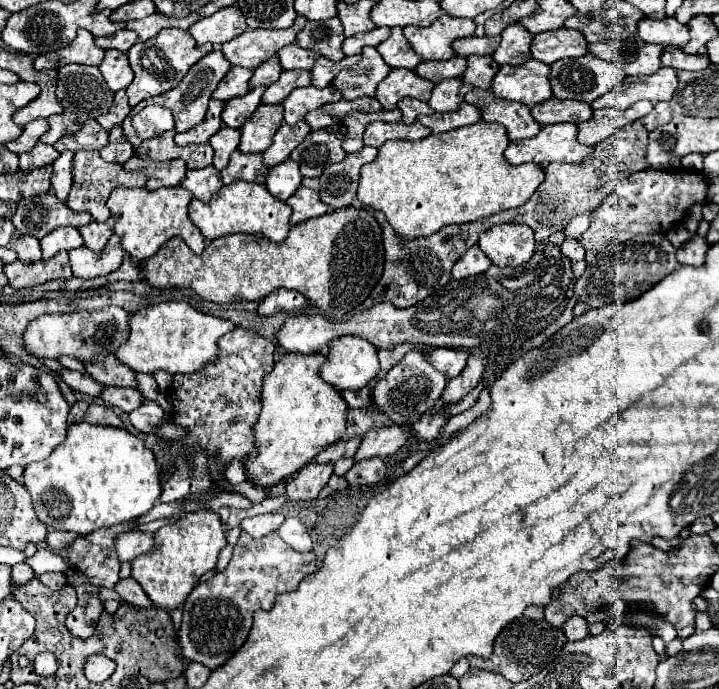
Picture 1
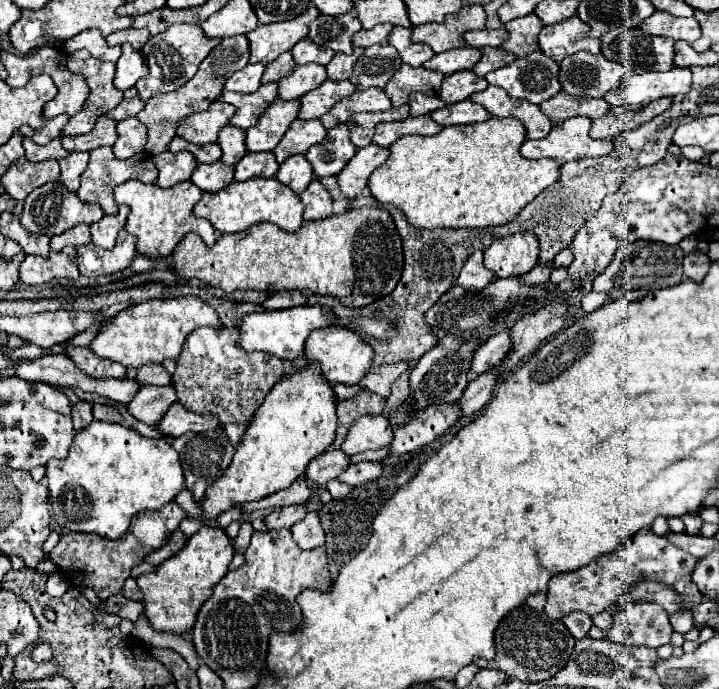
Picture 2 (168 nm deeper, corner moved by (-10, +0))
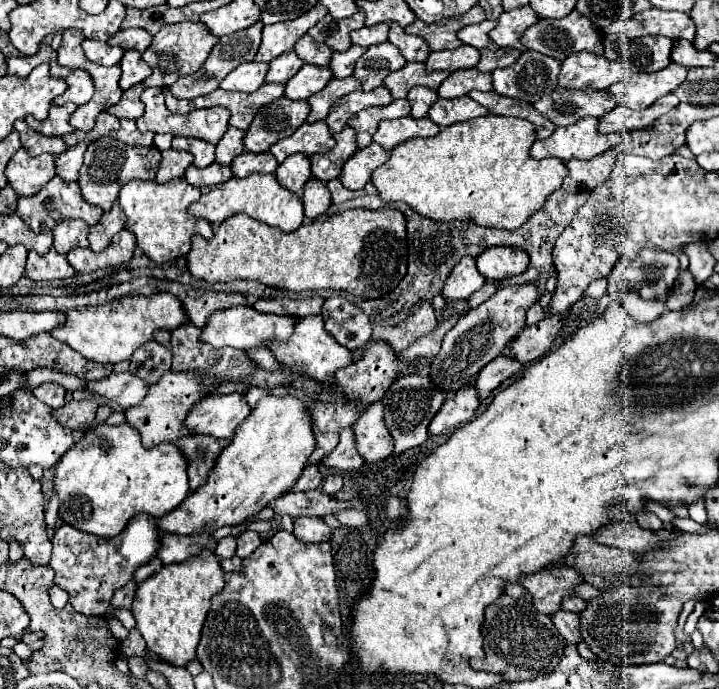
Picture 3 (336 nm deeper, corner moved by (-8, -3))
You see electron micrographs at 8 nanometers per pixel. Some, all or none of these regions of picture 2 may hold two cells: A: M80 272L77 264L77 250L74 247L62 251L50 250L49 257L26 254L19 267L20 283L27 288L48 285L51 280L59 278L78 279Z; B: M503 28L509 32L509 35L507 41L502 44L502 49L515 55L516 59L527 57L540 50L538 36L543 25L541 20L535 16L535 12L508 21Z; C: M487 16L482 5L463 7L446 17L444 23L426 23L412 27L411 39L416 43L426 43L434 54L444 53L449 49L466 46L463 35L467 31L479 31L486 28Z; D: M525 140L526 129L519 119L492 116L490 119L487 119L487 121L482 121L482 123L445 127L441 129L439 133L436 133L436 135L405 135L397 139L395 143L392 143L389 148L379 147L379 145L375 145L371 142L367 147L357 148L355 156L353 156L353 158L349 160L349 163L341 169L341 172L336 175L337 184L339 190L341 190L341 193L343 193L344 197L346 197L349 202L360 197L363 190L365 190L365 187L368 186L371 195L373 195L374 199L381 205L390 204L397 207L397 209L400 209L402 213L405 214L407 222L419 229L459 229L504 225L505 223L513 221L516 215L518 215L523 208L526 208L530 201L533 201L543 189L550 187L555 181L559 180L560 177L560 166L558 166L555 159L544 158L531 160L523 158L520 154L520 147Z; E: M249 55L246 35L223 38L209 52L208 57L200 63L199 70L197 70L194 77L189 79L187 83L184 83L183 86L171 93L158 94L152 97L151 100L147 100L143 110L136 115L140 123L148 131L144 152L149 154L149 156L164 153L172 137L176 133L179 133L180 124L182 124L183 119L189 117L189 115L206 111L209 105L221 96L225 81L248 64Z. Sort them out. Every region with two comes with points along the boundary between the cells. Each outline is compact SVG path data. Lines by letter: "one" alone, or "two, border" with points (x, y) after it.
A: one
B: one
C: one
D: two, border (388, 148), (389, 156), (368, 177), (368, 185)
E: one

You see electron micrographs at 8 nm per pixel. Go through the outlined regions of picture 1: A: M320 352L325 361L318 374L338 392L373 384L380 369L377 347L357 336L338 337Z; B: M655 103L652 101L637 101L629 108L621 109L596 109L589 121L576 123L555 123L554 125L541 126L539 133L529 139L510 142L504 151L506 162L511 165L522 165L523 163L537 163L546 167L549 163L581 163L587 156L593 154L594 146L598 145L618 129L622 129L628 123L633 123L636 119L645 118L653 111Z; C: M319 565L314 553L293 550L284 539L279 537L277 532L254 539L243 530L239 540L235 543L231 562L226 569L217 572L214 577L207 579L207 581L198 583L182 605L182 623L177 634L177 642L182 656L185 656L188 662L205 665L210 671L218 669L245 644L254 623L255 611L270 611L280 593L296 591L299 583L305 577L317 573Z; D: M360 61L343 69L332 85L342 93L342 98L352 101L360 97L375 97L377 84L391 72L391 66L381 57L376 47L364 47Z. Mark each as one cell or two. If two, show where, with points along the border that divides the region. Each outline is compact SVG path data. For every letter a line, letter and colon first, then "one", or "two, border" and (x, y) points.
A: one
B: two, border (578, 124), (576, 138), (583, 144), (593, 146)
C: one
D: one

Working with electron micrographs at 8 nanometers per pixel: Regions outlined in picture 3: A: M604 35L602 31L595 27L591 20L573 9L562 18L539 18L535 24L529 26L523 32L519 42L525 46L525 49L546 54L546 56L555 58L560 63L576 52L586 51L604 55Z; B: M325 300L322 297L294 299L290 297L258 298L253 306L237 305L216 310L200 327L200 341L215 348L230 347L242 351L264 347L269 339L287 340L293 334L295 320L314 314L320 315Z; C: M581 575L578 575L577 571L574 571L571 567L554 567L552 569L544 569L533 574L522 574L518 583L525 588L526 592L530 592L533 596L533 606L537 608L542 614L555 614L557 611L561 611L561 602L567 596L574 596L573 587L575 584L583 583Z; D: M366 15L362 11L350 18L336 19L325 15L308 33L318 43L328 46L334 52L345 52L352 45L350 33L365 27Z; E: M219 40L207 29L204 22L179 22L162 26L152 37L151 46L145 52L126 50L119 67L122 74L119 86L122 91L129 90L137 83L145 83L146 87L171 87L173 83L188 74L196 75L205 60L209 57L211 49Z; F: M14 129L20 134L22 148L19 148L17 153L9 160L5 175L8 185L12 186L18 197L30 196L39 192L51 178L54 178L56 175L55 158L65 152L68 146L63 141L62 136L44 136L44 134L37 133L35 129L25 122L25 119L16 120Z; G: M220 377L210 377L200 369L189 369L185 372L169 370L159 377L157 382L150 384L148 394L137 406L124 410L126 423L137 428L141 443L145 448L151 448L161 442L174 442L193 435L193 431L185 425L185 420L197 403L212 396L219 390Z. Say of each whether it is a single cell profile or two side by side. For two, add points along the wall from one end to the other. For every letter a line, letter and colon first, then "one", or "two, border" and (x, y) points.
A: one
B: two, border (251, 307), (265, 313), (293, 315), (296, 318)
C: one
D: one
E: two, border (142, 52), (142, 59), (151, 71), (144, 82)
F: two, border (22, 147), (31, 155), (48, 152), (56, 156)
G: one

